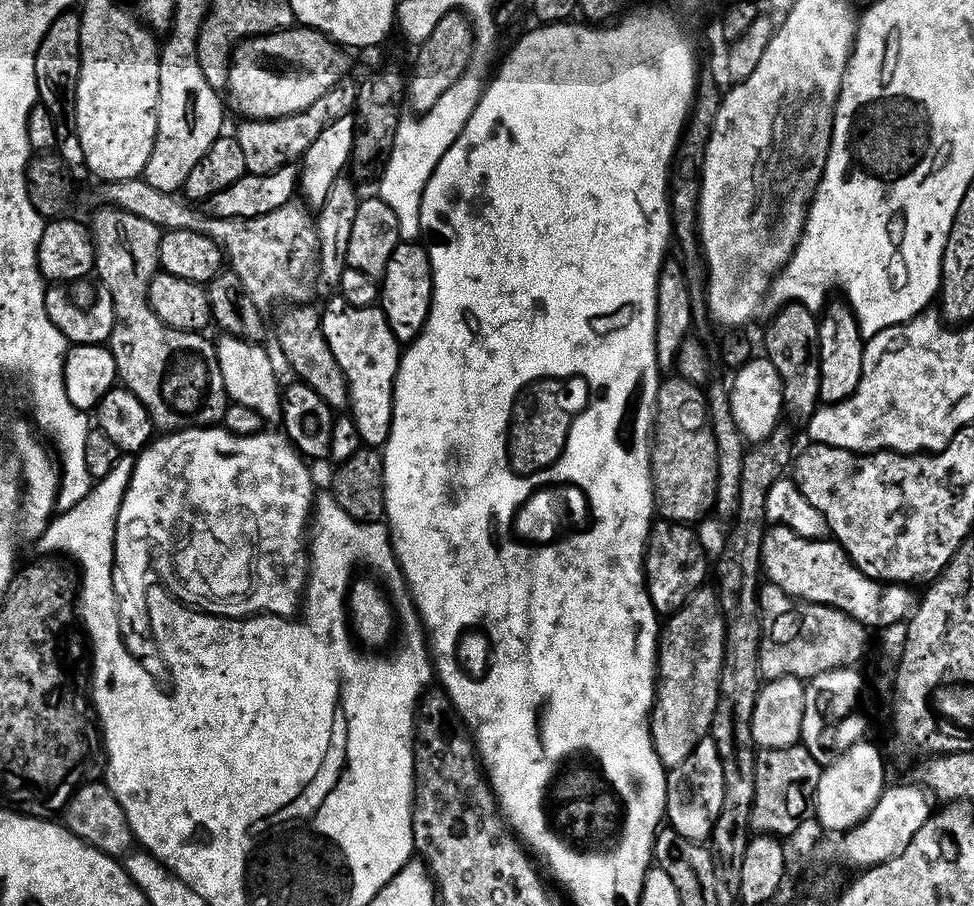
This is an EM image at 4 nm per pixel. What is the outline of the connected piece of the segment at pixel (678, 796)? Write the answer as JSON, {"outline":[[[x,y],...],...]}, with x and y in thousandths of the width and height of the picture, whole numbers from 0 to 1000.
{"outline":[[[729,815],[717,819],[700,842],[685,849],[685,854],[682,886],[685,908],[704,925],[726,928],[742,885],[741,837],[737,837],[737,823]]]}

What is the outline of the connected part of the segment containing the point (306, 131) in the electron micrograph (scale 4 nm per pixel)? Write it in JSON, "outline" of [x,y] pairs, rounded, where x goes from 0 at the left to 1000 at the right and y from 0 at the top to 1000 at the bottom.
{"outline":[[[350,91],[337,98],[331,108],[326,108],[314,121],[304,124],[300,128],[290,130],[251,130],[247,137],[240,142],[244,161],[248,161],[248,174],[253,179],[253,191],[264,194],[277,192],[290,183],[307,178],[312,167],[331,148],[333,140],[343,130],[360,125],[366,113],[367,94]]]}

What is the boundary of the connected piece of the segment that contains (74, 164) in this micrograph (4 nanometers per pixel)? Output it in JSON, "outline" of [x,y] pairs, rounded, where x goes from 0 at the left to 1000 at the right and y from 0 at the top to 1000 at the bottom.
{"outline":[[[71,11],[60,15],[55,24],[51,24],[51,33],[43,42],[39,51],[39,60],[35,64],[35,86],[40,114],[51,121],[51,130],[55,130],[57,140],[56,167],[72,187],[73,193],[80,196],[87,193],[86,171],[80,157],[78,140],[78,96],[82,85],[82,15]]]}

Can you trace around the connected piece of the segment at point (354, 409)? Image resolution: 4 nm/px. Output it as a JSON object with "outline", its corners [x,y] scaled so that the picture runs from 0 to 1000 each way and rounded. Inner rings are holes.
{"outline":[[[344,329],[331,340],[331,357],[343,395],[347,395],[347,404],[351,404],[351,413],[355,413],[357,423],[357,440],[361,468],[371,481],[373,489],[378,492],[392,492],[398,487],[402,474],[402,445],[405,444],[405,426],[407,409],[413,392],[412,376],[405,373],[400,360],[396,355],[394,344],[389,338],[369,340],[359,338],[351,329]]]}

